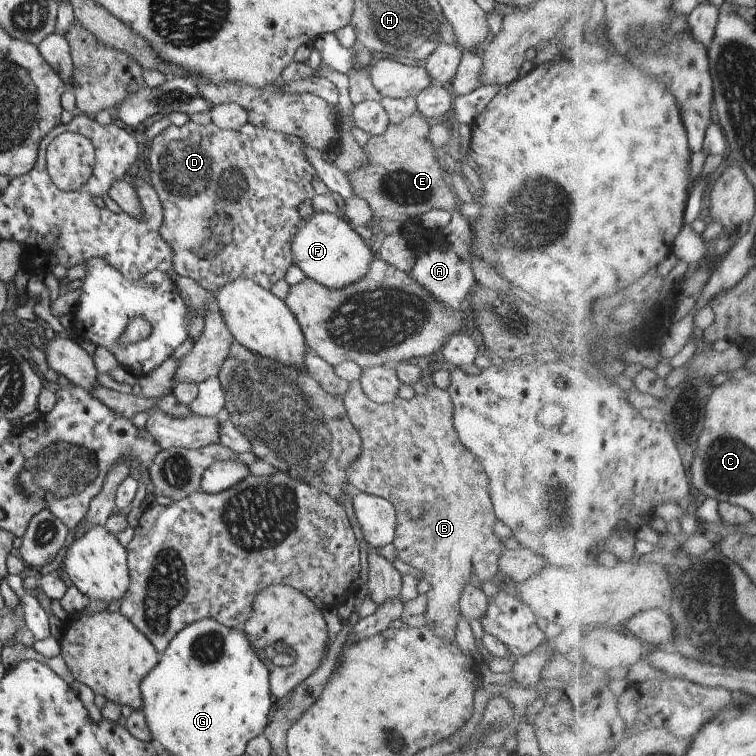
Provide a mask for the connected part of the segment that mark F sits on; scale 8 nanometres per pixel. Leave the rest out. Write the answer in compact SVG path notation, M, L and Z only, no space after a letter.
M317 210L311 212L307 220L300 219L299 228L291 238L291 259L294 265L305 277L329 290L349 286L367 276L369 264L375 257L374 248L368 248L343 217Z

